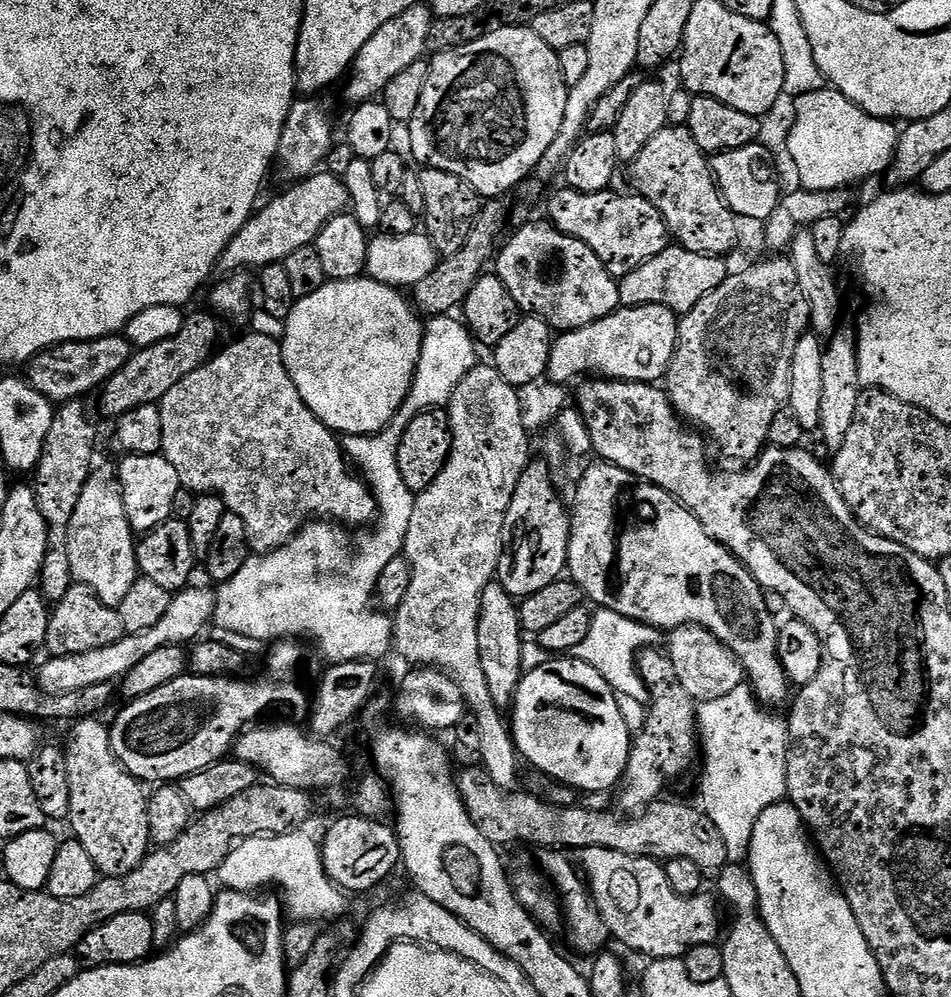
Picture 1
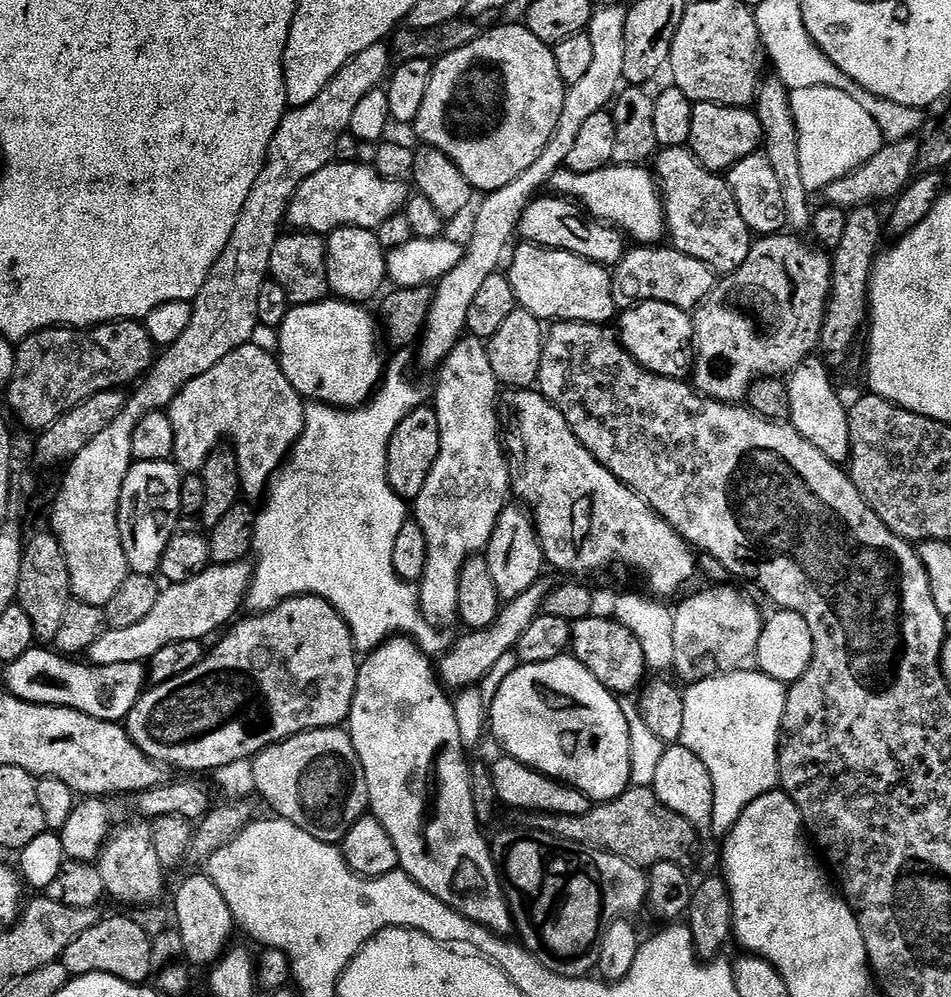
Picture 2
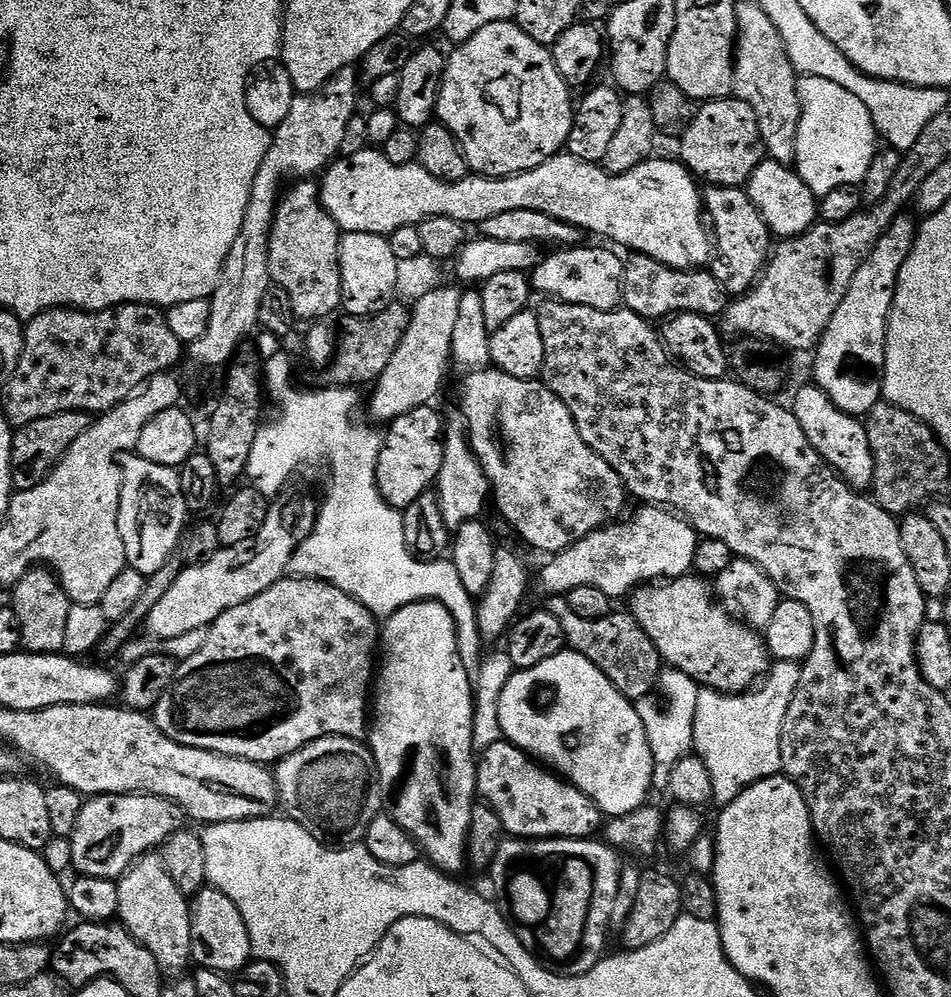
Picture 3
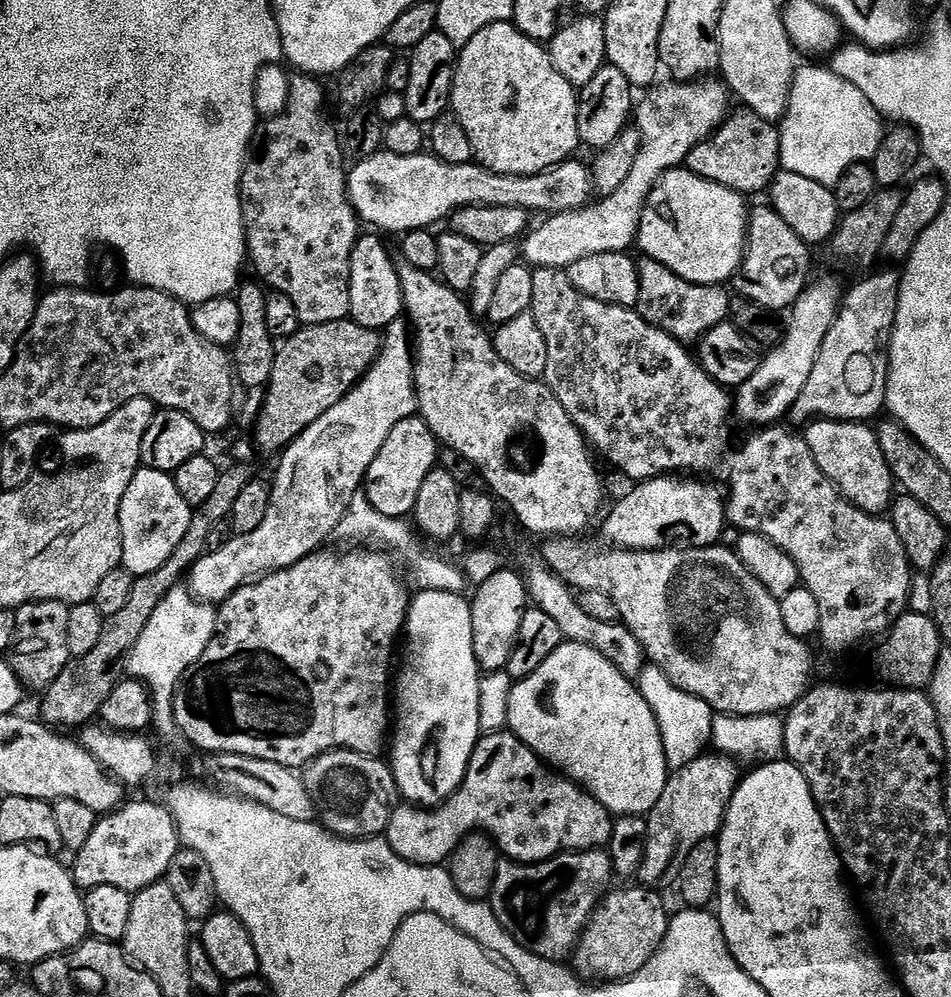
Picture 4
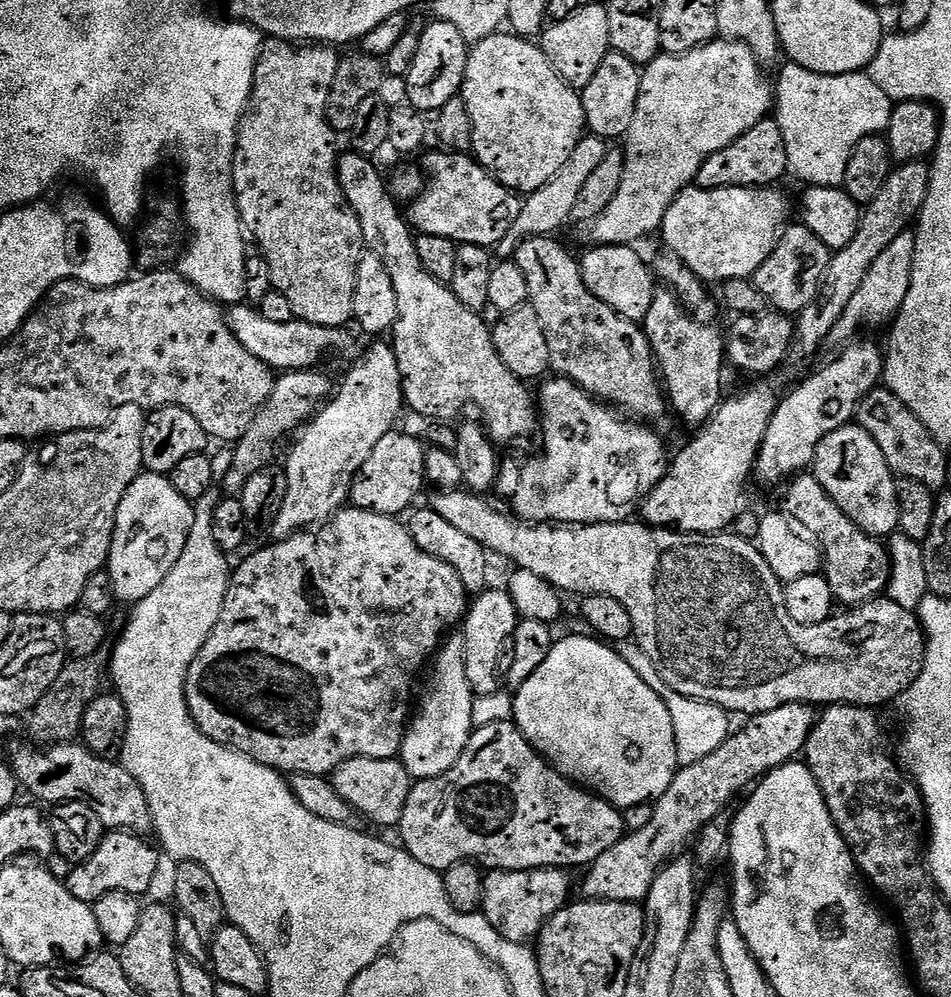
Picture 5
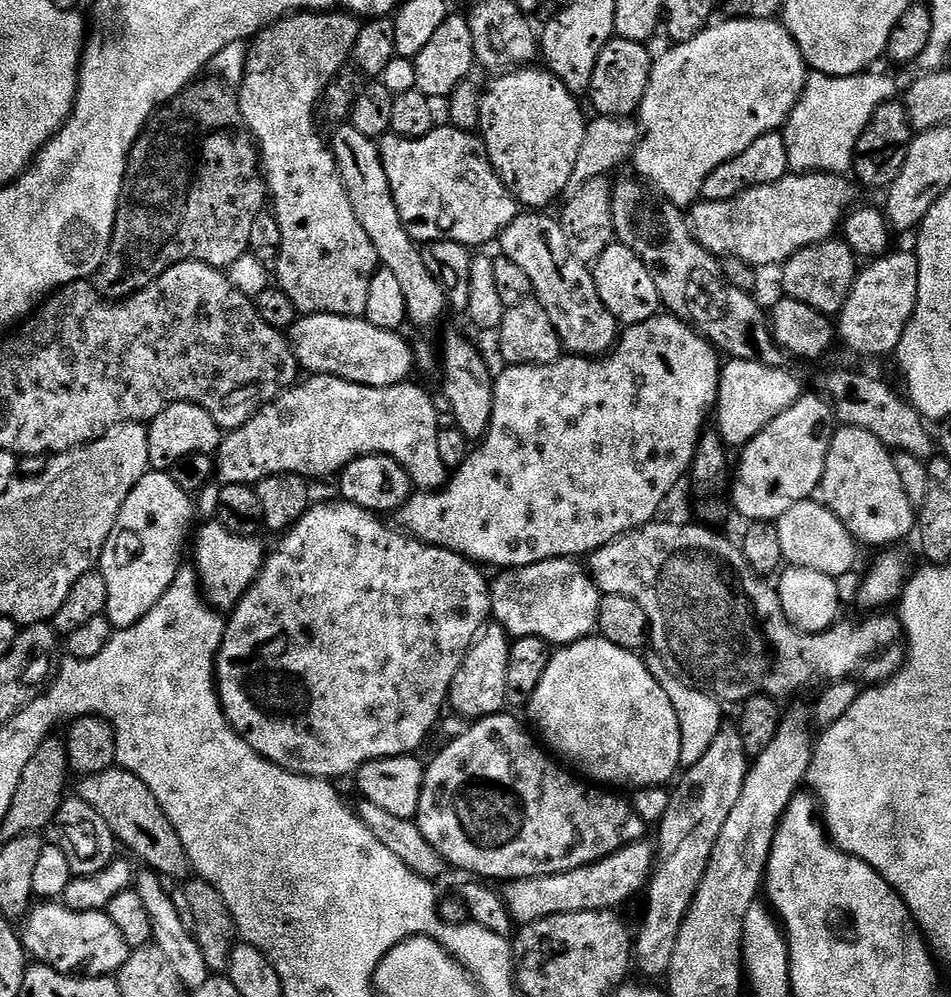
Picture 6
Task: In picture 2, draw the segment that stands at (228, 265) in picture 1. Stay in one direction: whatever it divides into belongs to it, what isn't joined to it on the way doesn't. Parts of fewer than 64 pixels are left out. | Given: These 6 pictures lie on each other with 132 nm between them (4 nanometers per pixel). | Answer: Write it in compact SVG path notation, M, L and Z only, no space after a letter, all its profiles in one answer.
M333 162L322 170L318 170L318 174L310 174L310 178L306 178L302 186L298 186L288 207L287 223L292 224L293 229L317 234L327 234L339 228L371 228L374 230L382 226L386 218L404 211L410 195L410 188L407 187L409 188L409 185L405 181L382 178L382 174L378 174L375 167L359 162L350 164Z

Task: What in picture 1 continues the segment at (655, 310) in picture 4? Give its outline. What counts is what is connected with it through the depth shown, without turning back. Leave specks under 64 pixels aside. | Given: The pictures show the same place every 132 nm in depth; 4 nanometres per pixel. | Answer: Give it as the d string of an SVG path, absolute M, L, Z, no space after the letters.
M670 246L662 250L662 254L654 254L638 270L630 270L630 274L619 277L620 302L625 308L634 306L666 306L670 311L683 314L694 310L710 290L718 290L722 282L729 276L727 259L724 256L707 256L694 250L686 250L679 246Z

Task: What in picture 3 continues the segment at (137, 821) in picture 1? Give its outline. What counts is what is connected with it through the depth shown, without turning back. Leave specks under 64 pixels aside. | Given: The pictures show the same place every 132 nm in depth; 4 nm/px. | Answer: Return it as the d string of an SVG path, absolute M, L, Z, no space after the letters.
M149 854L140 857L118 881L119 923L158 962L161 972L168 978L179 978L185 975L184 967L189 967L192 959L190 950L190 926L192 909L189 897L174 886L174 878L164 865L163 855Z

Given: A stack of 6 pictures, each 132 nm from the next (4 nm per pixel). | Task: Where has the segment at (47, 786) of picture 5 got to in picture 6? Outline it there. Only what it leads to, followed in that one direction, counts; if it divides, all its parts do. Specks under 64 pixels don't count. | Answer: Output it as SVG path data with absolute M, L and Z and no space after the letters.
M113 766L102 774L85 776L79 783L79 799L94 806L94 810L106 818L106 826L110 826L117 841L123 847L125 844L138 859L146 863L143 865L169 881L184 882L189 879L190 865L182 846L182 838L178 838L178 830L174 830L170 818L166 818L162 806L158 806L158 798L150 794L150 786L146 786L142 778L130 774L122 767Z

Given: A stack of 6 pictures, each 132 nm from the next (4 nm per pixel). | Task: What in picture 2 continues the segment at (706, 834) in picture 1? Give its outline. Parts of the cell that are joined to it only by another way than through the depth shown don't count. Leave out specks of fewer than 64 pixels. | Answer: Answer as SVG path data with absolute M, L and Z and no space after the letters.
M629 787L618 798L593 803L586 814L555 816L549 812L531 817L531 827L537 832L557 836L566 842L578 842L587 848L614 854L642 869L658 862L674 862L685 866L698 852L698 835L694 826L658 800L651 788Z

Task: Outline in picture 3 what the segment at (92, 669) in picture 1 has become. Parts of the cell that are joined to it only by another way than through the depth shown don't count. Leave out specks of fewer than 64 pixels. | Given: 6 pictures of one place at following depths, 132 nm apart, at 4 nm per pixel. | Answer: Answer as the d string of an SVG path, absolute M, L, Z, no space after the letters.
M281 495L271 501L266 514L266 522L262 522L260 533L252 540L238 542L238 546L220 548L214 554L214 558L210 558L201 564L185 567L178 574L174 586L170 586L170 590L166 590L166 594L150 610L146 621L149 637L163 642L178 638L182 634L207 629L226 610L230 610L234 606L242 606L242 602L250 602L250 598L262 594L262 590L270 590L270 586L274 586L279 580L285 579L292 563L292 555L296 553L298 546L311 534L316 525L318 511L318 504L315 499L312 501L308 496L288 495Z

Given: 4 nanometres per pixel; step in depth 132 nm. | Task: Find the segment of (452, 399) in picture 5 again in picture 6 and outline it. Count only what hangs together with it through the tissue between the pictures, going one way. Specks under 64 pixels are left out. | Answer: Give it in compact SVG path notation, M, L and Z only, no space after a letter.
M344 122L330 136L330 147L358 223L362 225L362 230L366 230L370 242L374 242L374 250L378 250L382 267L394 273L402 295L406 298L408 320L420 328L428 328L431 324L438 323L440 315L446 312L444 291L442 286L438 286L438 282L434 282L430 270L426 270L426 262L422 262L420 253L421 245L404 229L398 206L394 202L394 194L390 190L390 182L386 178L386 170L380 157L381 149L376 148L376 145L375 139L362 134L350 122Z

